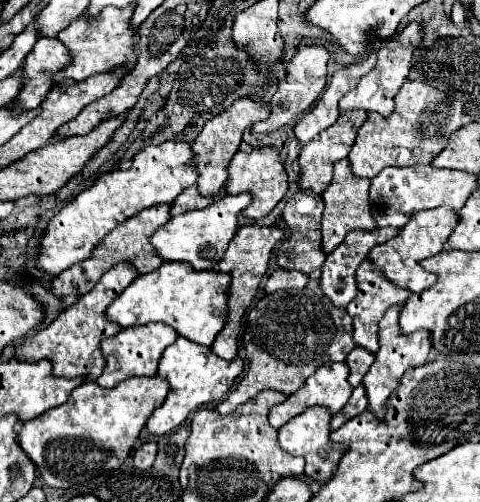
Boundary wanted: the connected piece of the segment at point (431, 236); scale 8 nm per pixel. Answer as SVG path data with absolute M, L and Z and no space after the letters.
M437 207L437 209L427 209L427 211L417 211L417 215L413 215L409 219L409 223L399 231L397 237L393 237L391 241L373 247L373 251L367 255L367 259L397 287L405 287L413 293L421 293L423 289L431 287L435 283L435 275L427 273L425 269L421 269L419 261L437 255L447 237L451 235L451 231L457 225L457 213L447 209L447 207Z

